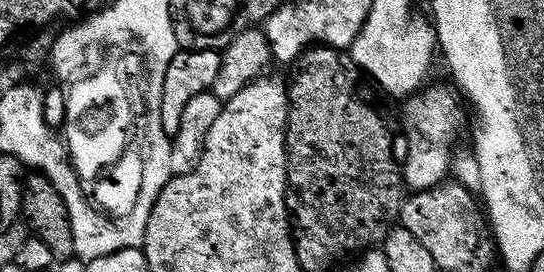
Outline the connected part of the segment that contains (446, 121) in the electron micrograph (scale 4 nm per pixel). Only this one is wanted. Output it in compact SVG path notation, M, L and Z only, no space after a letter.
M424 88L418 95L408 96L405 101L407 125L412 129L412 133L411 142L407 145L407 162L404 160L401 168L403 184L411 191L442 185L448 180L453 156L451 144L454 143L455 136L459 133L459 124L463 121L459 101L449 90L426 89Z

